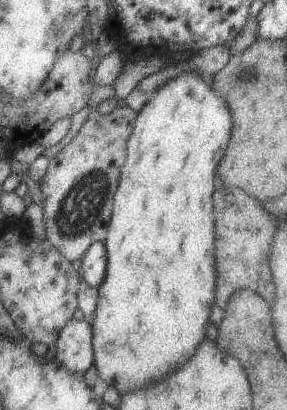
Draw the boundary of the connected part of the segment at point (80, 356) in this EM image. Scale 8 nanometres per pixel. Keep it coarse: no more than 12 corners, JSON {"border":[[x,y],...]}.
{"border":[[84,318],[59,331],[54,359],[72,373],[94,363]]}

